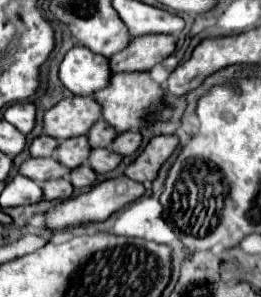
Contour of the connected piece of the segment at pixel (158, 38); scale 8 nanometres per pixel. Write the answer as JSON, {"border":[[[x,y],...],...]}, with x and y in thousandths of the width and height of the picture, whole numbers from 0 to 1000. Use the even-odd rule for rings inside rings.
{"border":[[[563,114],[502,128],[494,155],[418,195],[425,242],[563,242],[670,168],[663,114]]]}

